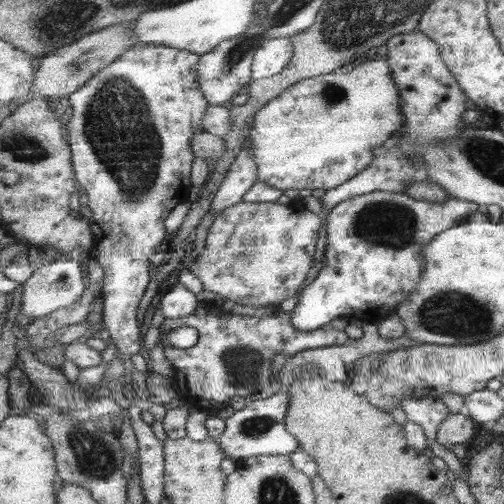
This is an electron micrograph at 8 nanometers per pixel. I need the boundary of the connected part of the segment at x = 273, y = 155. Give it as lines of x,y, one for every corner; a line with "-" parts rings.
371,55
363,59
360,64
354,65
354,68
348,73
335,72
324,74
295,83
290,89
282,92
278,97
271,100
271,102
262,106
262,109
256,114
253,130
250,132
251,139
249,139
249,142
250,147
256,154
259,182
267,182
270,186
283,191
288,189
295,189
297,191
303,189
310,189
311,191
323,189
323,191
329,191
342,186
345,182
355,178
355,176
361,174
366,168
369,168
378,154
377,150
387,145
390,138
394,136
394,133
404,128
404,110
402,109
402,104
404,104
402,92
396,83
394,70
387,56

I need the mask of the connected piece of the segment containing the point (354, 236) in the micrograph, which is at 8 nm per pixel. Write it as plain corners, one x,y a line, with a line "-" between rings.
373,192
346,202
341,202
327,218
326,251
322,258
322,268
316,278
299,294
296,303
290,309
291,322
297,330
311,332
327,328
335,318
357,318
365,324
379,324
395,316
395,311
418,288
422,281
423,268
426,266
423,251
429,243
436,240
438,234
466,222
471,215
483,209
475,202
458,199
447,200
443,204
413,199
399,192

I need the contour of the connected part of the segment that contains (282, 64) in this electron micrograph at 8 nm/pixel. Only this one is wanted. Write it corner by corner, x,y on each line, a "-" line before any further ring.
287,37
265,41
256,52
252,80
282,73
290,65
295,49
294,42

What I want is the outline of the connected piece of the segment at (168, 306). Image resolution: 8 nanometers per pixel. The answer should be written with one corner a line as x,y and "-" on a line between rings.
175,283
161,298
159,308
166,319
189,318
199,306
196,294
185,284

